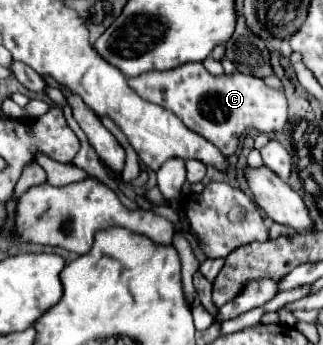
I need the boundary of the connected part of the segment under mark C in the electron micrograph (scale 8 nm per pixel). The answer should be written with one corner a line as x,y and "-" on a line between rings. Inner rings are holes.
186,63
174,71
152,71
138,77
130,77
128,85
150,103
156,103
172,111
194,133
208,139
224,155
232,155
238,149
240,137
246,129
258,129
262,133
280,131
288,121
288,105
284,91
270,89
262,79
252,75
210,75
202,63

